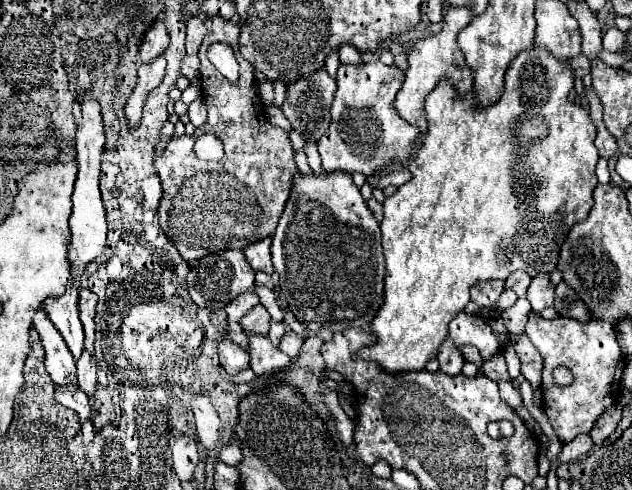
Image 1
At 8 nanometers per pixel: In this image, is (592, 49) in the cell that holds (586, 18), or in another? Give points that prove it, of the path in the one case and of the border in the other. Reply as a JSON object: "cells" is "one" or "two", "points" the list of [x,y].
{"cells":"one","points":[[587,33],[594,46]]}

